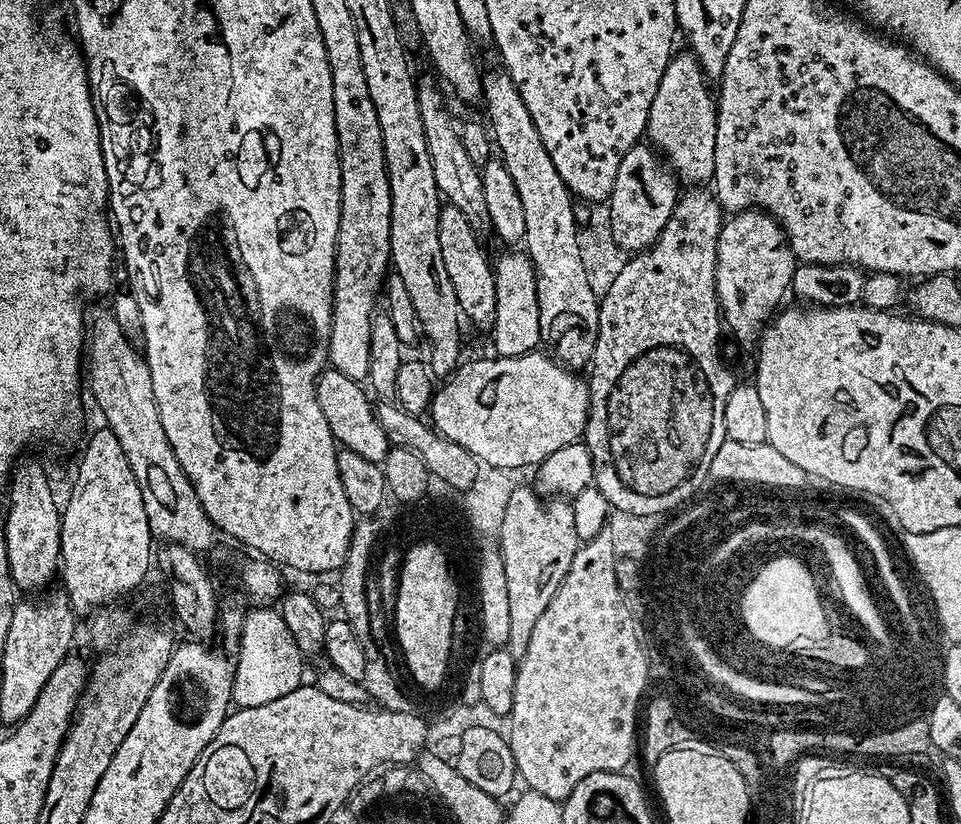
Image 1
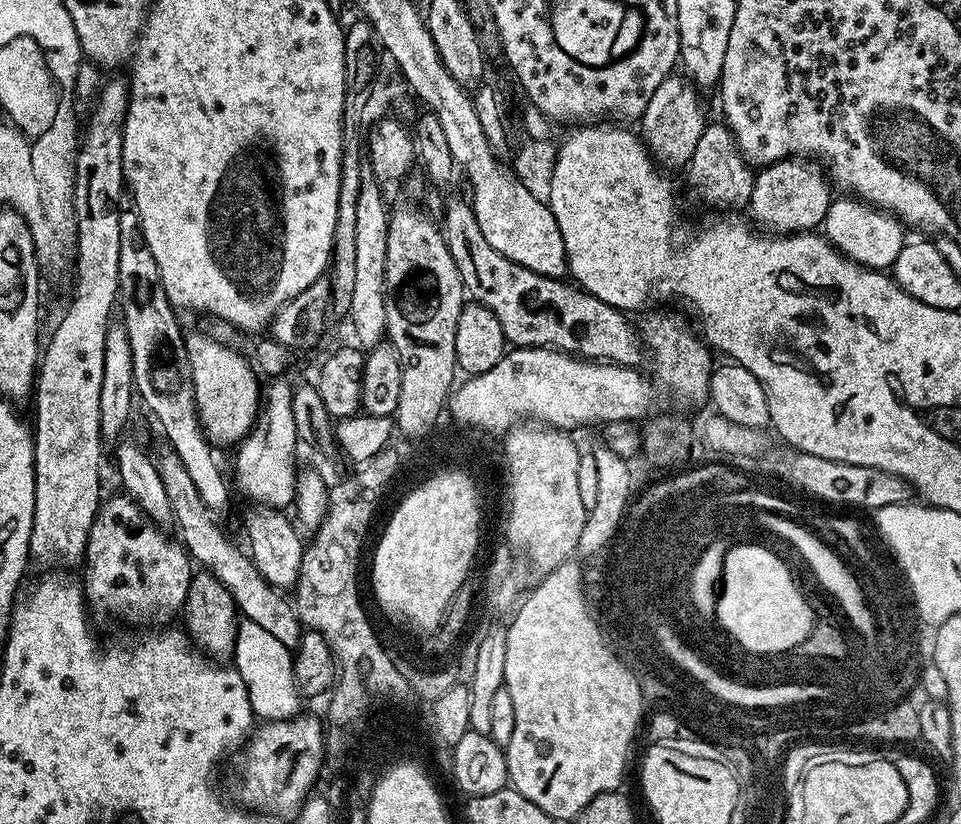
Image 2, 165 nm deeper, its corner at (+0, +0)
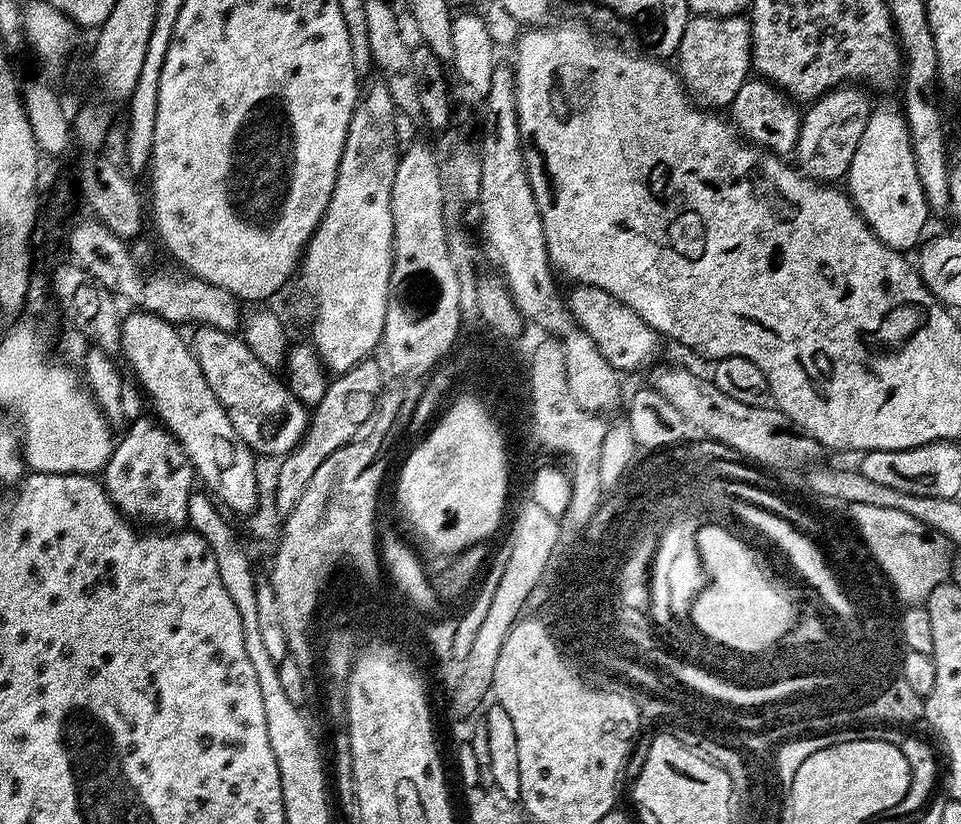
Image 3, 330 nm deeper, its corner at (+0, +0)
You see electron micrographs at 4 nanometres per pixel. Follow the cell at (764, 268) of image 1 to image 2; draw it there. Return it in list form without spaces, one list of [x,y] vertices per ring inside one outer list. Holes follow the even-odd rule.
[[[808,158],[779,160],[761,167],[755,173],[748,199],[747,211],[752,212],[751,223],[768,234],[799,234],[819,229],[834,199],[828,188],[830,181],[821,165]]]

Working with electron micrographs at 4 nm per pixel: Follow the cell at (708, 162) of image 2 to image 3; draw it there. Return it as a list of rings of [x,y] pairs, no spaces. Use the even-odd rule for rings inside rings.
[[[749,78],[742,90],[734,94],[730,105],[731,123],[747,143],[784,158],[787,157],[787,152],[789,155],[795,149],[800,137],[802,112],[796,108],[799,108],[797,101],[781,92],[776,85],[769,84],[763,78]]]

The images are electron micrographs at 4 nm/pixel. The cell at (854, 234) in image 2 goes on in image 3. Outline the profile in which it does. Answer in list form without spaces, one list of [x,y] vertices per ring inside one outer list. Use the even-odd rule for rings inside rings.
[[[877,107],[866,122],[866,130],[858,142],[858,150],[854,150],[854,158],[848,167],[846,191],[852,197],[853,206],[860,211],[862,218],[867,222],[868,229],[886,246],[904,254],[907,253],[907,248],[915,249],[921,243],[920,235],[928,224],[930,209],[928,199],[924,197],[922,190],[922,178],[918,178],[912,133],[908,131],[908,122],[899,107]]]

